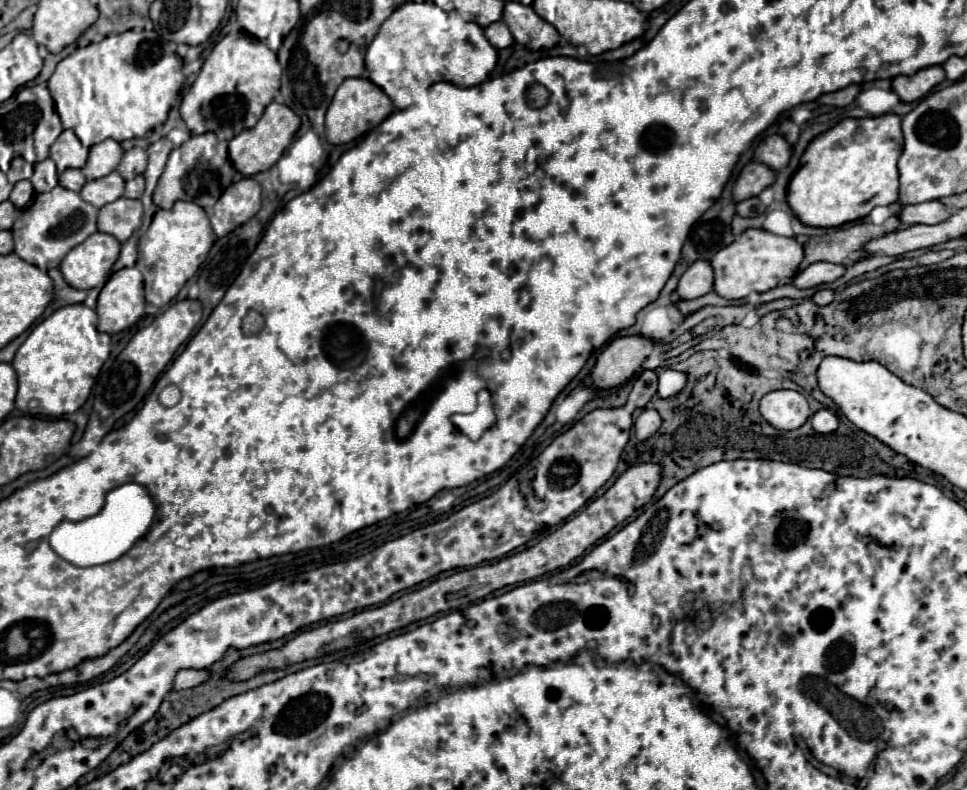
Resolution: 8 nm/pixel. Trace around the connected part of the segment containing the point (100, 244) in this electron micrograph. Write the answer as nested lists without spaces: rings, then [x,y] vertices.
[[[96,231],[64,257],[60,271],[66,277],[66,283],[74,289],[102,287],[110,277],[118,253],[120,243],[108,233]]]

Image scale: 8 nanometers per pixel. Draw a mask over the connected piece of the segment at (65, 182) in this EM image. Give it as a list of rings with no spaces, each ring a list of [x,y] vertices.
[[[66,169],[64,173],[60,173],[60,185],[70,191],[80,191],[84,183],[86,183],[86,179],[80,169]]]

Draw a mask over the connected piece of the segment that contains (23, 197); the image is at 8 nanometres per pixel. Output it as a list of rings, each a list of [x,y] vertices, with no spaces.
[[[18,181],[18,183],[14,185],[12,193],[10,193],[10,201],[12,201],[18,209],[22,209],[32,197],[34,197],[34,187],[32,187],[30,181]]]

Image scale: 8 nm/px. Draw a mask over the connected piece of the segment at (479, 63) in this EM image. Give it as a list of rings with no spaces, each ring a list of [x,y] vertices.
[[[408,1],[400,5],[380,27],[378,35],[370,43],[366,51],[366,69],[370,73],[370,81],[378,85],[398,109],[406,109],[412,105],[412,99],[422,91],[428,89],[430,85],[438,81],[448,81],[458,87],[474,87],[484,83],[488,73],[496,65],[496,49],[486,41],[484,29],[478,27],[476,23],[464,21],[456,11],[442,11],[438,5],[432,1],[416,3]]]

